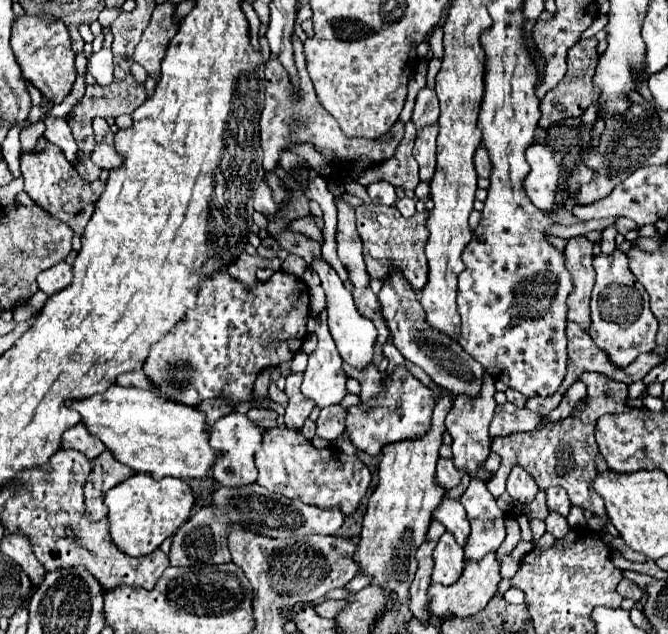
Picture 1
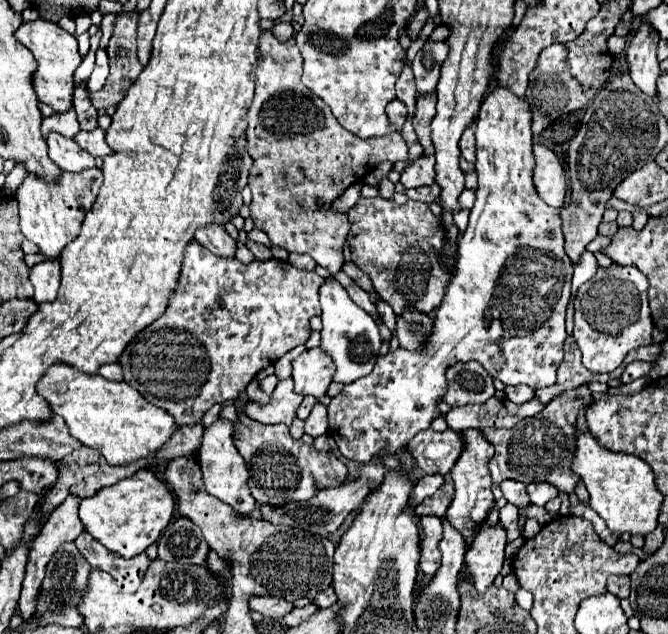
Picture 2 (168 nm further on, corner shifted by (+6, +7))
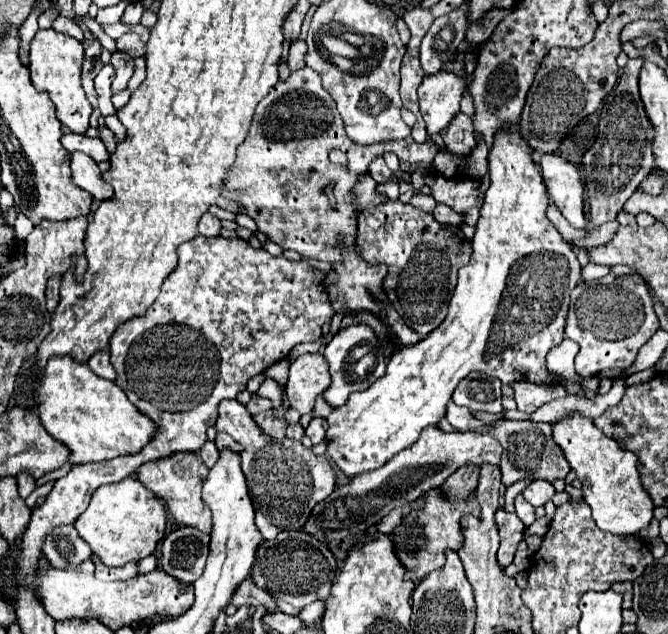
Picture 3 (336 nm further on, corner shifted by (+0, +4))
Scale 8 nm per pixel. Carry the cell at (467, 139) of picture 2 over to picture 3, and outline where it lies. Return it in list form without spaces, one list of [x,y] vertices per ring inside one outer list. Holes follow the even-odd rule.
[[[456,113],[450,125],[446,125],[446,129],[442,129],[440,135],[446,143],[446,149],[456,155],[468,155],[476,147],[472,133],[472,119],[464,113]]]

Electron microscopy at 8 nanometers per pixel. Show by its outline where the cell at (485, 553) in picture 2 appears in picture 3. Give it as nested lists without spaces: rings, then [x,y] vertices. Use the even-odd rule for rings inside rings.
[[[498,509],[496,511],[496,525],[500,529],[500,549],[498,549],[498,563],[504,567],[508,567],[514,559],[514,553],[518,549],[518,543],[524,537],[524,525],[518,519],[516,513],[508,513],[506,509]]]

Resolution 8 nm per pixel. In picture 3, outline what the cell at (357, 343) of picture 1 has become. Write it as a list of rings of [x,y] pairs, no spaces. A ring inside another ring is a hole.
[[[352,325],[352,327],[346,327],[346,329],[340,329],[332,341],[326,345],[324,349],[324,357],[330,365],[330,375],[332,375],[332,383],[330,387],[322,393],[324,401],[336,409],[336,407],[342,407],[348,397],[356,391],[364,391],[368,389],[376,379],[380,379],[386,371],[386,359],[384,359],[384,353],[382,353],[382,345],[380,345],[380,339],[376,337],[376,333],[366,327],[366,325]]]

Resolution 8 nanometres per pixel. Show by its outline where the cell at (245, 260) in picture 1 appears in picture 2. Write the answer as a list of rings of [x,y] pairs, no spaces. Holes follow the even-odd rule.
[[[206,226],[196,232],[196,240],[218,256],[236,256],[236,240],[228,236],[224,226]]]

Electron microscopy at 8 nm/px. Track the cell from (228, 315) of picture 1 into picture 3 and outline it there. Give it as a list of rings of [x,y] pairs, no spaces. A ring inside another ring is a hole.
[[[198,235],[194,237],[192,241],[186,241],[178,247],[178,265],[176,269],[170,273],[170,277],[164,279],[162,283],[162,291],[158,295],[158,299],[154,301],[154,305],[144,313],[144,315],[138,315],[130,321],[126,321],[122,327],[116,329],[116,333],[112,335],[110,339],[110,361],[116,369],[116,385],[128,395],[128,399],[136,405],[136,409],[140,413],[144,413],[146,417],[150,417],[156,427],[158,427],[158,433],[152,435],[152,439],[148,441],[148,445],[142,447],[142,451],[134,453],[134,455],[122,455],[122,457],[116,457],[116,459],[110,459],[110,461],[100,461],[100,463],[84,463],[84,465],[74,465],[62,479],[58,479],[50,491],[50,495],[46,497],[44,505],[36,507],[34,513],[32,513],[32,519],[30,519],[30,525],[28,529],[24,531],[24,541],[22,541],[22,553],[18,555],[16,559],[16,579],[20,583],[20,579],[26,575],[26,573],[32,573],[34,565],[36,565],[36,559],[38,555],[42,555],[40,547],[42,547],[42,537],[46,537],[46,533],[50,533],[50,529],[54,529],[54,525],[68,525],[68,523],[74,523],[76,517],[86,509],[88,501],[90,501],[90,495],[94,493],[94,489],[98,489],[100,485],[104,483],[116,483],[116,481],[122,481],[124,477],[132,475],[142,463],[146,461],[154,461],[154,459],[162,459],[162,457],[168,457],[172,453],[178,453],[178,451],[200,451],[200,447],[206,443],[206,431],[208,427],[214,425],[216,417],[218,417],[218,403],[224,401],[224,399],[234,399],[240,391],[246,389],[246,383],[250,377],[258,375],[258,373],[264,373],[270,365],[274,365],[276,361],[282,361],[288,357],[288,353],[292,351],[294,345],[298,343],[306,343],[306,341],[318,341],[322,337],[322,325],[330,323],[332,321],[332,305],[330,305],[330,299],[326,295],[326,291],[322,291],[322,271],[310,267],[308,263],[304,261],[288,261],[286,257],[272,257],[268,251],[264,251],[262,247],[260,249],[254,249],[248,241],[240,239],[240,237],[234,237],[234,239],[224,239],[224,237],[204,237],[204,235]]]

